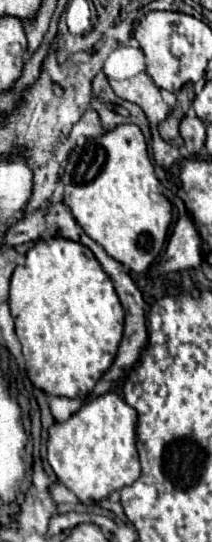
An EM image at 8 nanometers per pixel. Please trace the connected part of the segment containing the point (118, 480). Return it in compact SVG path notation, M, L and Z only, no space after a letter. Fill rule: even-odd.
M107 392L83 404L69 420L55 422L49 428L47 458L57 480L81 502L103 500L111 492L133 484L141 476L135 430L137 412L115 392Z

